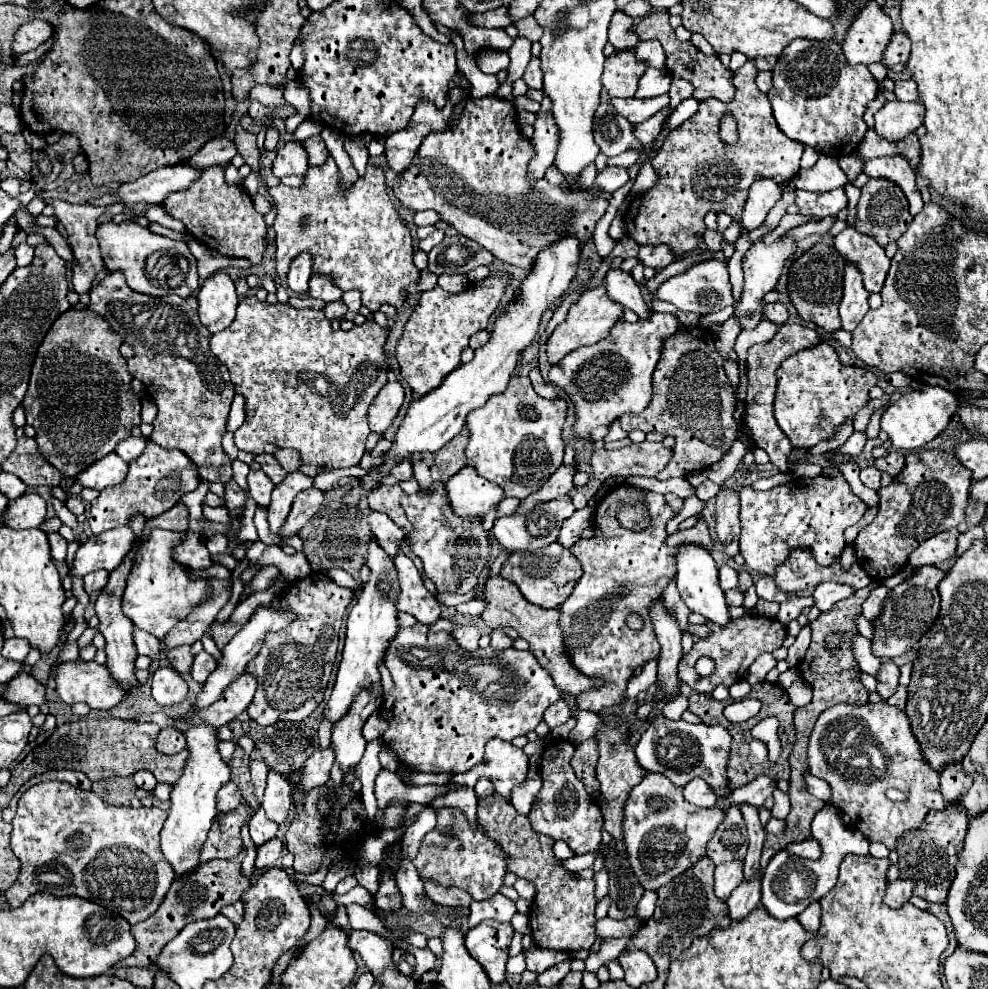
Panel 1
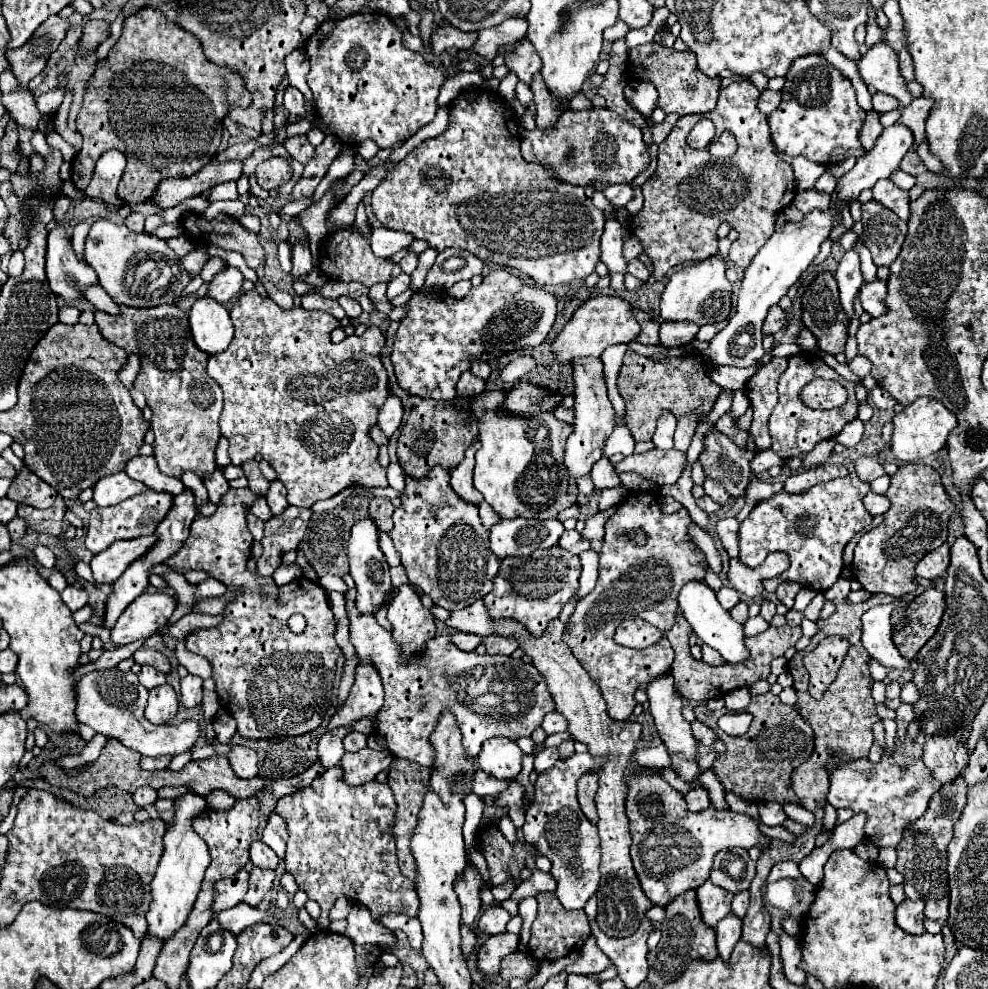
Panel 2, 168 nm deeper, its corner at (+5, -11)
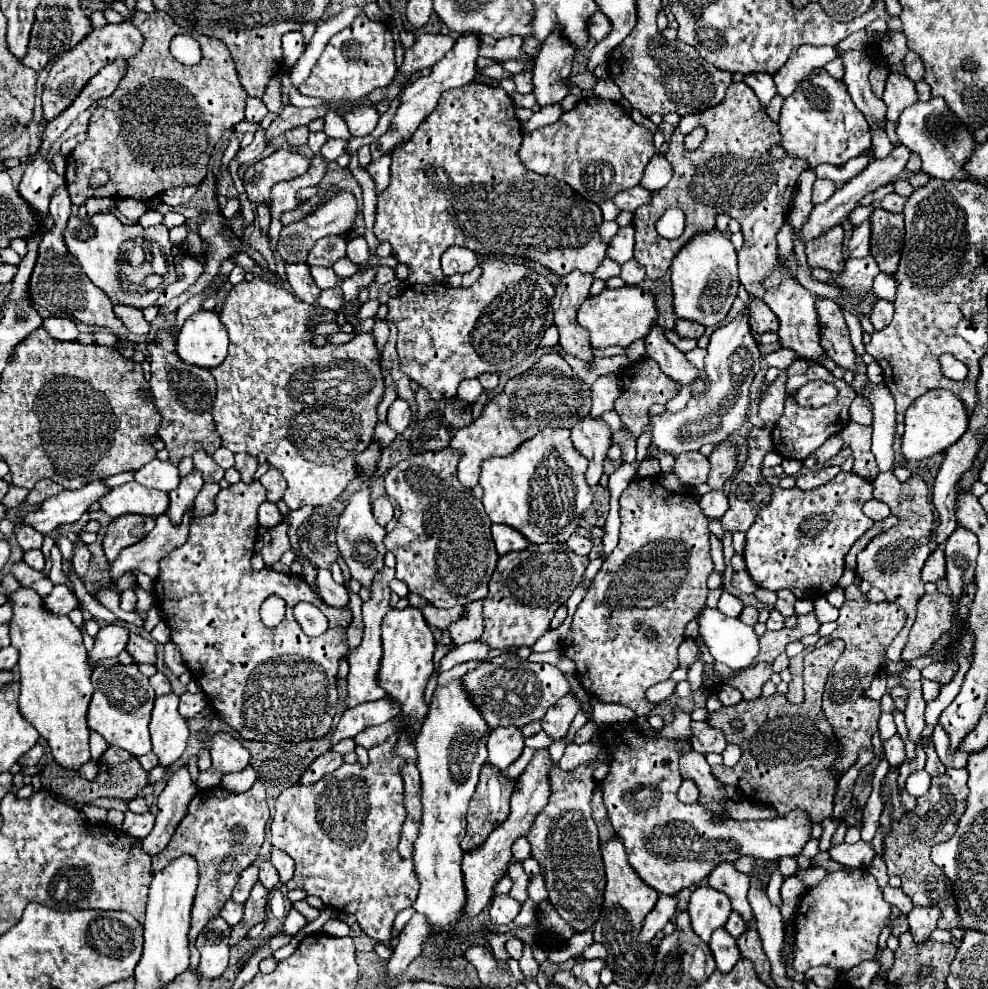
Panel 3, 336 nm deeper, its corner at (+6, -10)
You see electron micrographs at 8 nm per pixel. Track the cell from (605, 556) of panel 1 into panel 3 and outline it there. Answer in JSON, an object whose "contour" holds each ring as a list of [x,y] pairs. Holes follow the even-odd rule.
{"contour":[[[654,477],[634,479],[634,481],[626,487],[626,491],[624,491],[622,497],[620,497],[620,519],[622,519],[622,525],[620,525],[620,543],[618,543],[618,547],[604,559],[604,565],[602,565],[602,569],[598,571],[598,575],[594,577],[592,587],[588,589],[586,597],[582,599],[582,603],[578,605],[578,609],[576,609],[576,613],[574,613],[574,619],[572,619],[570,633],[568,633],[566,641],[564,641],[562,651],[578,665],[578,675],[582,677],[580,683],[582,683],[582,687],[584,687],[588,693],[592,693],[594,697],[598,697],[598,699],[602,699],[602,701],[606,701],[606,703],[620,703],[620,705],[626,705],[626,707],[630,707],[638,717],[646,717],[646,715],[656,707],[656,703],[650,703],[648,699],[644,699],[644,697],[646,697],[646,689],[652,687],[652,685],[656,685],[656,683],[660,683],[660,681],[666,681],[666,679],[672,675],[672,671],[678,669],[678,655],[676,655],[676,651],[678,651],[680,643],[684,641],[684,629],[686,629],[686,625],[706,607],[706,595],[708,595],[706,579],[708,579],[710,573],[712,573],[710,529],[708,529],[710,519],[702,513],[700,503],[698,503],[698,499],[696,499],[694,495],[672,493],[672,491],[664,489],[664,487],[660,485],[660,481],[654,479]],[[640,603],[648,603],[648,605],[646,605],[646,607],[640,607]],[[634,621],[640,621],[642,627],[636,629],[636,627],[634,627]],[[648,631],[652,631],[654,637],[648,635]]]}

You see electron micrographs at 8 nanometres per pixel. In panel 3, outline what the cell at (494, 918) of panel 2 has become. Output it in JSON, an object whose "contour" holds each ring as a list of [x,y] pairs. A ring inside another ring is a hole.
{"contour":[[[496,895],[490,905],[490,921],[494,925],[510,925],[520,913],[520,903],[510,895]]]}

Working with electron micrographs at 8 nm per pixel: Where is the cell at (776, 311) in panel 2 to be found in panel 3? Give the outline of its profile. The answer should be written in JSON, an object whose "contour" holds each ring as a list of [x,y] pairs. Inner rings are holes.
{"contour":[[[752,299],[748,303],[748,309],[750,309],[748,323],[750,323],[750,327],[752,327],[754,333],[762,335],[766,331],[778,331],[778,319],[776,319],[776,315],[760,299]]]}

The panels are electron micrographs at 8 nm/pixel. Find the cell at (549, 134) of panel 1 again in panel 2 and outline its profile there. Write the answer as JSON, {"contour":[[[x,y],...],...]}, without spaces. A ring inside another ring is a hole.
{"contour":[[[541,74],[533,76],[533,102],[537,106],[535,112],[535,122],[539,130],[549,130],[557,124],[559,116],[561,116],[561,108],[557,108],[557,104],[553,104],[553,96],[549,96],[549,90],[545,88],[545,82],[541,80]]]}

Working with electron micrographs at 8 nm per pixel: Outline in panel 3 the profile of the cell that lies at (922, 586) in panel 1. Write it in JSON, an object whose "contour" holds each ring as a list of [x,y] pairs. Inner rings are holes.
{"contour":[[[932,593],[924,595],[918,601],[918,617],[912,625],[908,645],[902,651],[904,661],[912,661],[916,657],[926,655],[934,643],[952,627],[952,597],[944,593]]]}

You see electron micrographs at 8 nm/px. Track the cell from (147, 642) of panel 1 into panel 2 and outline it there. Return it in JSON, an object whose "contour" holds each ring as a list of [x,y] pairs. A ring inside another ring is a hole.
{"contour":[[[147,664],[141,666],[141,672],[137,674],[137,678],[139,678],[139,684],[143,684],[147,690],[165,682],[165,674],[161,674],[159,670],[155,670],[153,666],[147,666]]]}

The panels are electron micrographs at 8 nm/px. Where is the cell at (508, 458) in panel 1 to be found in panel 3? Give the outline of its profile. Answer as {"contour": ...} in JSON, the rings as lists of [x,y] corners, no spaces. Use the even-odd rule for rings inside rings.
{"contour":[[[544,429],[512,455],[492,457],[482,463],[482,503],[492,523],[514,527],[528,543],[566,543],[580,527],[580,517],[594,499],[584,479],[586,469],[588,461],[572,445],[568,429]]]}

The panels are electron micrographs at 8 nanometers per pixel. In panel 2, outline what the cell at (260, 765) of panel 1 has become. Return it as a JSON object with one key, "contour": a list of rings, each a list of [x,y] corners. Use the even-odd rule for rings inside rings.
{"contour":[[[233,746],[229,754],[231,768],[239,778],[255,778],[257,776],[257,754],[251,748]]]}

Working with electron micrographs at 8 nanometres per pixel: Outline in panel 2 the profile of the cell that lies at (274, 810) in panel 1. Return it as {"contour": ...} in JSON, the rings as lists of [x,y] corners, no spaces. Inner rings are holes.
{"contour":[[[273,810],[267,816],[267,826],[261,832],[261,842],[265,842],[269,848],[275,850],[279,858],[285,856],[285,844],[287,844],[287,822]]]}

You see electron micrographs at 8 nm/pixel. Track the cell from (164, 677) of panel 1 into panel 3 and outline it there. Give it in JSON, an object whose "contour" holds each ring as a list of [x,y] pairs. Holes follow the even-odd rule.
{"contour":[[[174,693],[154,701],[150,735],[152,753],[158,757],[162,767],[168,767],[182,757],[190,731],[186,719],[178,715],[178,697]]]}

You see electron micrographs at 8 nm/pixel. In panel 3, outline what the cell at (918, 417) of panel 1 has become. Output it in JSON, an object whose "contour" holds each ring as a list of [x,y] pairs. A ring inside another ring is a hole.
{"contour":[[[932,389],[928,393],[924,393],[922,397],[918,397],[906,409],[904,425],[906,425],[906,433],[902,437],[904,457],[920,461],[934,453],[942,453],[952,443],[956,443],[960,439],[960,435],[964,435],[964,431],[968,429],[968,413],[966,413],[964,403],[960,401],[960,397],[956,397],[952,391]]]}

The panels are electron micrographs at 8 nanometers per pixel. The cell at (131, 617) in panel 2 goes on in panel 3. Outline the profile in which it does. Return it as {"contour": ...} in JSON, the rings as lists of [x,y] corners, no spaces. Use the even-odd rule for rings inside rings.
{"contour":[[[104,625],[94,637],[94,649],[88,653],[90,663],[98,663],[108,657],[118,657],[128,643],[128,629],[124,625]]]}

